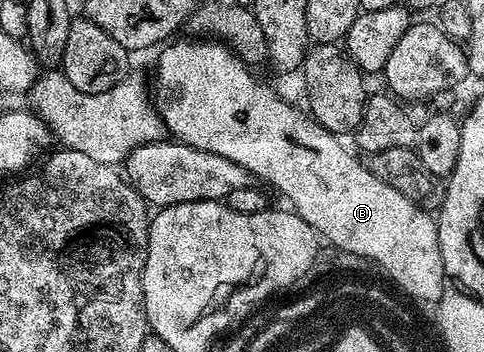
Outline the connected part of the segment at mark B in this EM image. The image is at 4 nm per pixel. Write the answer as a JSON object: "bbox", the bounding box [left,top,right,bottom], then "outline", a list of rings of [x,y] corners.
{"bbox":[153,40,439,300],"outline":[[[172,40],[158,50],[155,85],[153,81],[155,112],[174,140],[231,159],[258,180],[260,177],[264,186],[275,185],[276,191],[287,197],[286,204],[308,221],[327,245],[339,242],[348,251],[379,260],[381,267],[386,267],[389,275],[394,275],[411,295],[427,300],[439,293],[439,226],[428,210],[412,203],[401,191],[393,191],[389,183],[381,183],[362,160],[358,161],[339,142],[342,140],[336,134],[318,125],[302,108],[294,109],[289,102],[282,101],[265,82],[258,81],[251,74],[252,66],[237,57],[222,40],[179,40]]]}

